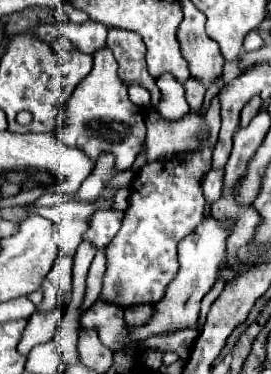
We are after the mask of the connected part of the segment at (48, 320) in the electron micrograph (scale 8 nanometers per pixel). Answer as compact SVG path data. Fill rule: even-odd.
M57 309L57 311L47 313L47 315L33 313L33 315L29 317L29 325L27 325L27 329L25 329L23 341L19 343L19 351L27 355L33 345L49 341L49 339L53 337L55 325L57 325L61 319L63 319L63 309Z

